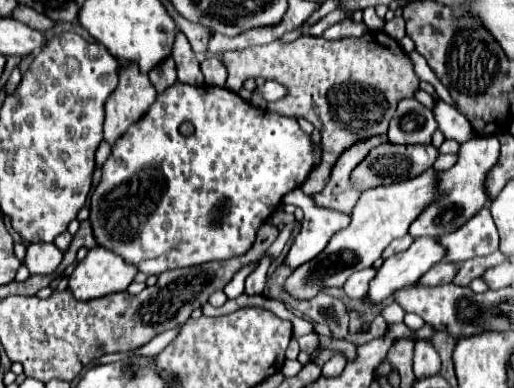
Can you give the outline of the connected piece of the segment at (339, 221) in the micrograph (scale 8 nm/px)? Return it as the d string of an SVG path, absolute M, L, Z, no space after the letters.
M295 189L289 195L285 195L283 202L294 204L305 211L301 231L297 233L297 237L287 253L287 259L285 259L285 265L289 265L293 269L315 259L325 249L331 235L335 231L347 227L347 223L351 221L351 217L345 213L327 211L323 207L313 207L311 199L301 189Z

